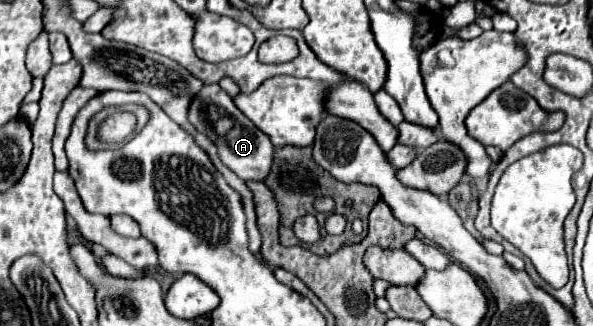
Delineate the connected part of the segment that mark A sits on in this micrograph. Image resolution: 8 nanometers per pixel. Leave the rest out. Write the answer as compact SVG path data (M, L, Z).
M217 83L203 85L199 97L191 99L187 117L199 133L205 133L215 143L217 155L223 165L227 165L243 181L263 181L267 177L275 147L271 145L269 137L263 135L263 131L259 131L251 121L247 121L247 117L235 107L233 99Z

